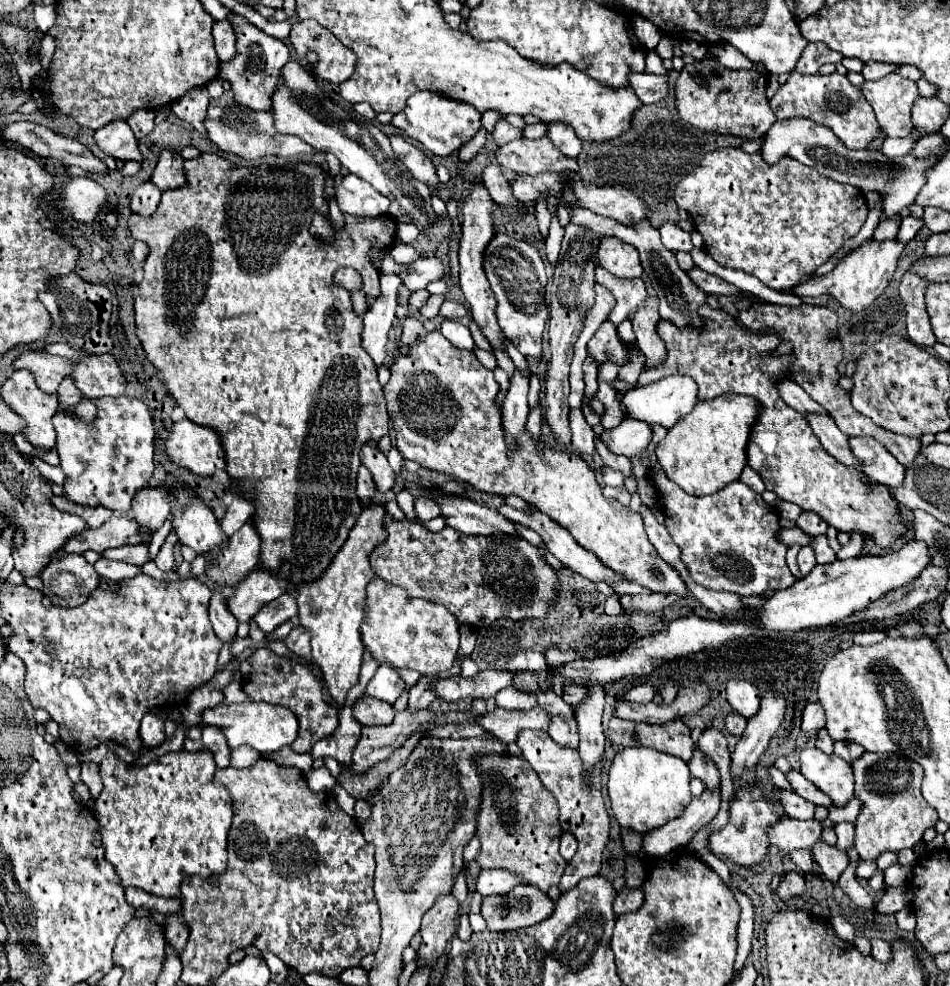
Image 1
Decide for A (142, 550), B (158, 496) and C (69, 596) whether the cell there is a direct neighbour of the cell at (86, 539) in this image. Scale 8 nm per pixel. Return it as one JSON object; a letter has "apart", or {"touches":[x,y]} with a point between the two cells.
{"A":{"touches":[124,545]},"B":{"touches":[137,523]},"C":{"touches":[73,553]}}

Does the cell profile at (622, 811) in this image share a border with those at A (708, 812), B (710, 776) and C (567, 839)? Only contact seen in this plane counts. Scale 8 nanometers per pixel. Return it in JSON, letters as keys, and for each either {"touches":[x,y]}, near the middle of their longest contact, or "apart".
{"A":{"touches":[669,820]},"B":{"touches":[689,769]},"C":"apart"}

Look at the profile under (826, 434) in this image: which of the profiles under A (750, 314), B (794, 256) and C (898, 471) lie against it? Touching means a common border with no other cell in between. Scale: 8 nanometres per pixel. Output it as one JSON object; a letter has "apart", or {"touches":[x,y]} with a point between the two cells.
{"A":{"touches":[836,425]},"B":"apart","C":{"touches":[853,454]}}

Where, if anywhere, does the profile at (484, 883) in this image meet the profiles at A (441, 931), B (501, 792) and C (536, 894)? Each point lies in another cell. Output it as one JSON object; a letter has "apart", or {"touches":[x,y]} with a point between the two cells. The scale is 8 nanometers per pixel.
{"A":"apart","B":{"touches":[508,870]},"C":{"touches":[506,893]}}

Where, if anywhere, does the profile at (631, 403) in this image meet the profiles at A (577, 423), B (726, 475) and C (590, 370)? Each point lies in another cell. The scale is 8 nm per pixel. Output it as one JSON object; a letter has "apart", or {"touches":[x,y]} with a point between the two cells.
{"A":"apart","B":{"touches":[685,414]},"C":"apart"}

